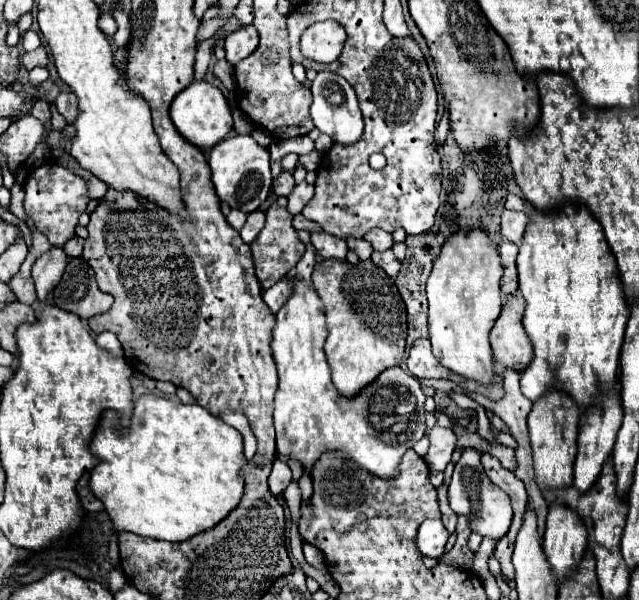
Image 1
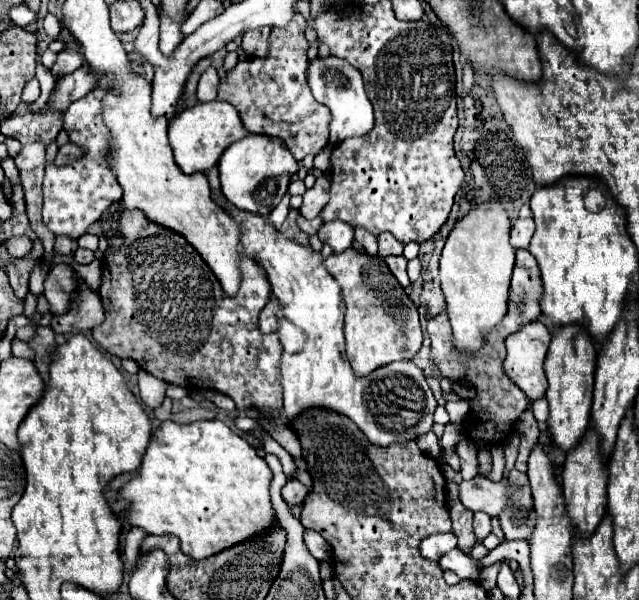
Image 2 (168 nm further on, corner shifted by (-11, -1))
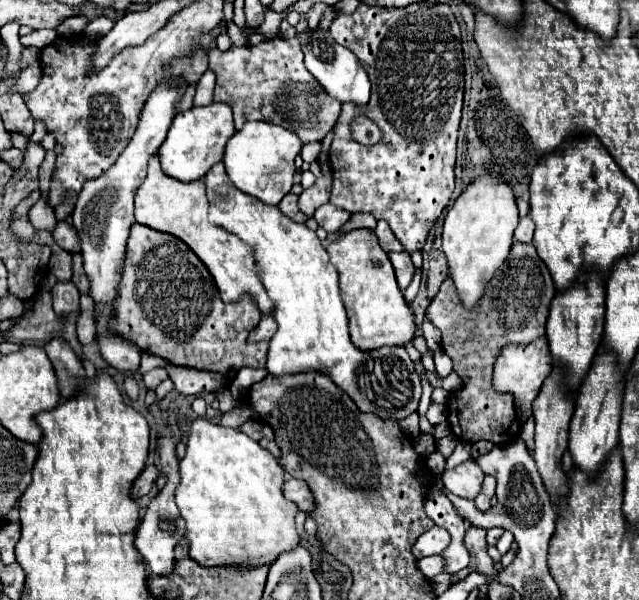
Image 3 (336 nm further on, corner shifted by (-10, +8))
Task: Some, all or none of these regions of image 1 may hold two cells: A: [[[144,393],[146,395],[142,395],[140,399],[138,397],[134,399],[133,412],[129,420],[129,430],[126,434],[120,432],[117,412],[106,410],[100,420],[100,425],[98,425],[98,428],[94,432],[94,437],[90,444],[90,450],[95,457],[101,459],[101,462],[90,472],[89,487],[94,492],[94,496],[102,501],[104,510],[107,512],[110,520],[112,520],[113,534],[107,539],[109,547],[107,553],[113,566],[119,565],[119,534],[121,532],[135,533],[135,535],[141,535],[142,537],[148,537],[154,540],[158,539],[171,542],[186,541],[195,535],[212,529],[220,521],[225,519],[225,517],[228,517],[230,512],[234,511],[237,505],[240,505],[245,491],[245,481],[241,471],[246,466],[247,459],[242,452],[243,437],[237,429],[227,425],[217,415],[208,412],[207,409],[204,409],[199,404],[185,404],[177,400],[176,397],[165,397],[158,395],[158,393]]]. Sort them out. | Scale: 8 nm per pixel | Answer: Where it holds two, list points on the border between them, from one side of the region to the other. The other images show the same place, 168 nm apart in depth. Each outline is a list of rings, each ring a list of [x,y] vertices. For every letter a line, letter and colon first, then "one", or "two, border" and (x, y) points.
A: one

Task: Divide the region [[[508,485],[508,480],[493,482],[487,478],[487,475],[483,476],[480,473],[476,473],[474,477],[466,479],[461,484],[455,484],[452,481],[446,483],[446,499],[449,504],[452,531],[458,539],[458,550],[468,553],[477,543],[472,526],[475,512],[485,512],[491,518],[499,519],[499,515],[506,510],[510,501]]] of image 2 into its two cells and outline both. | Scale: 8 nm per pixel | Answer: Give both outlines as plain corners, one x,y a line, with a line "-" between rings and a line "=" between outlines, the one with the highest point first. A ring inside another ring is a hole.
476,473
458,484
459,499
467,510
485,512
491,518
499,519
510,501
508,485
508,480
493,482
487,475
=
449,481
446,483
446,499
449,504
450,518
452,521
452,531
458,539
458,550
468,553
477,543
472,526
474,513
467,510
459,499
458,484

